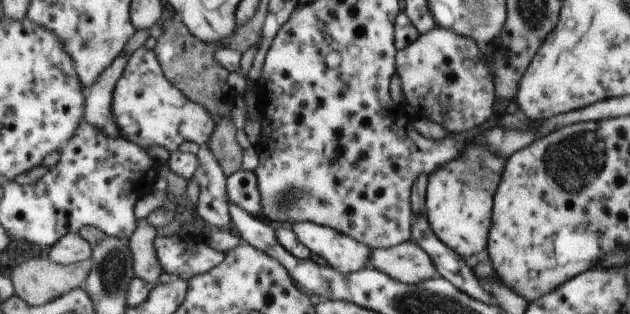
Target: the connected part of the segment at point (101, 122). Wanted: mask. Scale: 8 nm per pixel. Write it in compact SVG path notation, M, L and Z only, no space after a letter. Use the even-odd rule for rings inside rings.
M123 53L102 75L102 79L98 79L98 83L88 89L87 120L114 139L126 139L122 135L120 125L116 123L112 109L114 109L114 91L118 87L118 81L128 69L130 59L132 59L132 54Z

